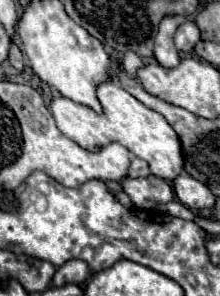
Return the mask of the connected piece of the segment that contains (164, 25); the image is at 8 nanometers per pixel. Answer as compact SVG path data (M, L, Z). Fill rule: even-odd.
M164 17L160 23L160 31L156 35L154 57L166 69L172 69L180 63L178 49L174 47L174 33L180 23L182 23L182 17Z

